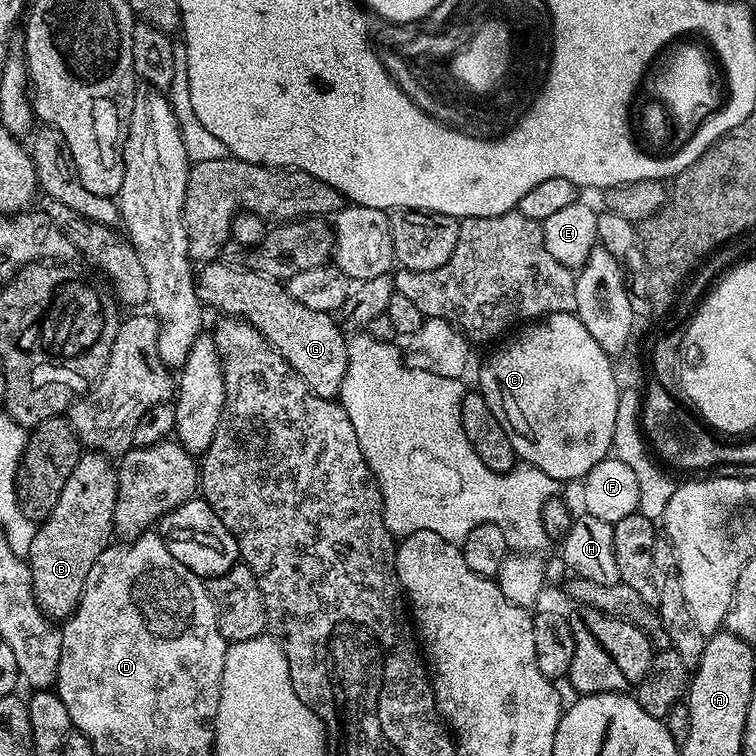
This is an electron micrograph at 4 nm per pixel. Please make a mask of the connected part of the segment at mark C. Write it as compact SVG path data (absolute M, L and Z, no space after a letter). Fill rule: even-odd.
M572 312L551 313L543 318L537 319L535 322L529 323L527 326L521 327L519 331L520 330L521 332L518 333L509 344L502 345L501 348L481 366L478 390L483 394L486 406L492 411L494 418L498 418L502 430L506 430L506 434L510 438L510 446L525 465L542 470L542 474L546 474L558 482L576 479L576 481L579 481L587 475L596 463L602 462L604 458L613 451L612 439L614 438L614 422L615 415L618 411L620 392L620 386L616 384L613 357L609 356L606 350L602 350L602 346L598 346L598 342L594 342L594 337L591 336L590 330L586 330L586 326L582 326L582 322Z

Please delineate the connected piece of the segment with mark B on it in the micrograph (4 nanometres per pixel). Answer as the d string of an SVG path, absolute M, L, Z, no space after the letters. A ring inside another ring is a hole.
M85 451L74 466L62 494L46 519L37 527L26 557L38 606L49 618L63 622L78 606L90 566L113 543L114 502L118 498L118 468L102 452Z

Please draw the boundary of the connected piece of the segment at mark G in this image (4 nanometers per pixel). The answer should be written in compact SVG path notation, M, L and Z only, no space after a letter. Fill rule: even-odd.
M208 262L201 268L204 269L199 269L196 293L209 309L221 308L221 313L254 325L314 392L325 398L339 397L346 378L348 340L329 313L310 310L310 306L295 300L279 279L247 266Z

